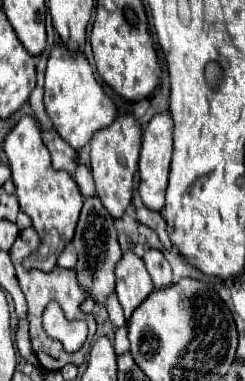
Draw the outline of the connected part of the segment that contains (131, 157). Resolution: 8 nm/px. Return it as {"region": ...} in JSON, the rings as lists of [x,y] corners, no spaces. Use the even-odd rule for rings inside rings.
{"region":[[[124,113],[118,115],[110,127],[104,127],[98,133],[94,133],[94,139],[90,141],[96,195],[100,197],[100,201],[104,203],[104,207],[112,217],[122,217],[122,213],[128,209],[132,201],[132,181],[138,165],[140,139],[142,139],[142,125],[132,113]]]}

